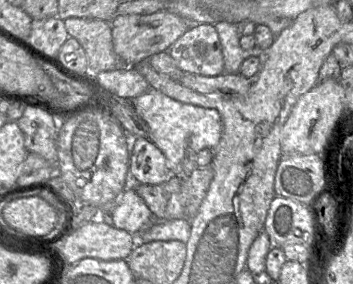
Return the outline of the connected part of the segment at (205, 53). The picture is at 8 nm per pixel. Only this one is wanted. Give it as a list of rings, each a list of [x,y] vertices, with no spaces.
[[[212,24],[192,25],[169,47],[168,53],[183,72],[209,77],[224,73],[221,43]]]

